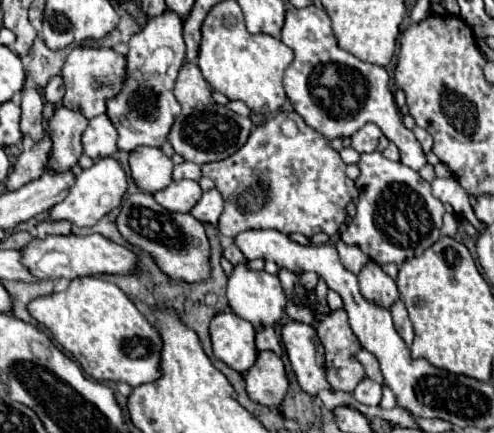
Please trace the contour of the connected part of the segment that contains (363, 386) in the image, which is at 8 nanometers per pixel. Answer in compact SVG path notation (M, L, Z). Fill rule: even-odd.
M365 377L365 379L355 387L353 397L355 397L359 403L363 403L363 405L379 405L379 401L381 401L381 385L375 383L373 379L367 379L367 377Z

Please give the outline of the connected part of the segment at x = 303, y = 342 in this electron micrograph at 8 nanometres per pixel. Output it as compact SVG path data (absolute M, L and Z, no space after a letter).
M293 321L283 325L281 337L301 389L311 397L317 397L323 389L331 391L325 377L325 363L315 327Z

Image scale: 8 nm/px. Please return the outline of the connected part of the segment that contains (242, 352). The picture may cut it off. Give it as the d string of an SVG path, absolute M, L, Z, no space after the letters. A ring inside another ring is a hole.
M217 313L211 321L213 353L239 373L247 373L257 361L255 329L235 313Z

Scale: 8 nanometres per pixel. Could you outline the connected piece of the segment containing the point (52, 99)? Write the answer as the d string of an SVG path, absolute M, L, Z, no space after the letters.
M53 77L53 79L47 83L47 87L43 89L45 101L51 103L51 105L59 105L61 99L63 99L63 93L65 93L65 89L63 89L61 77Z

